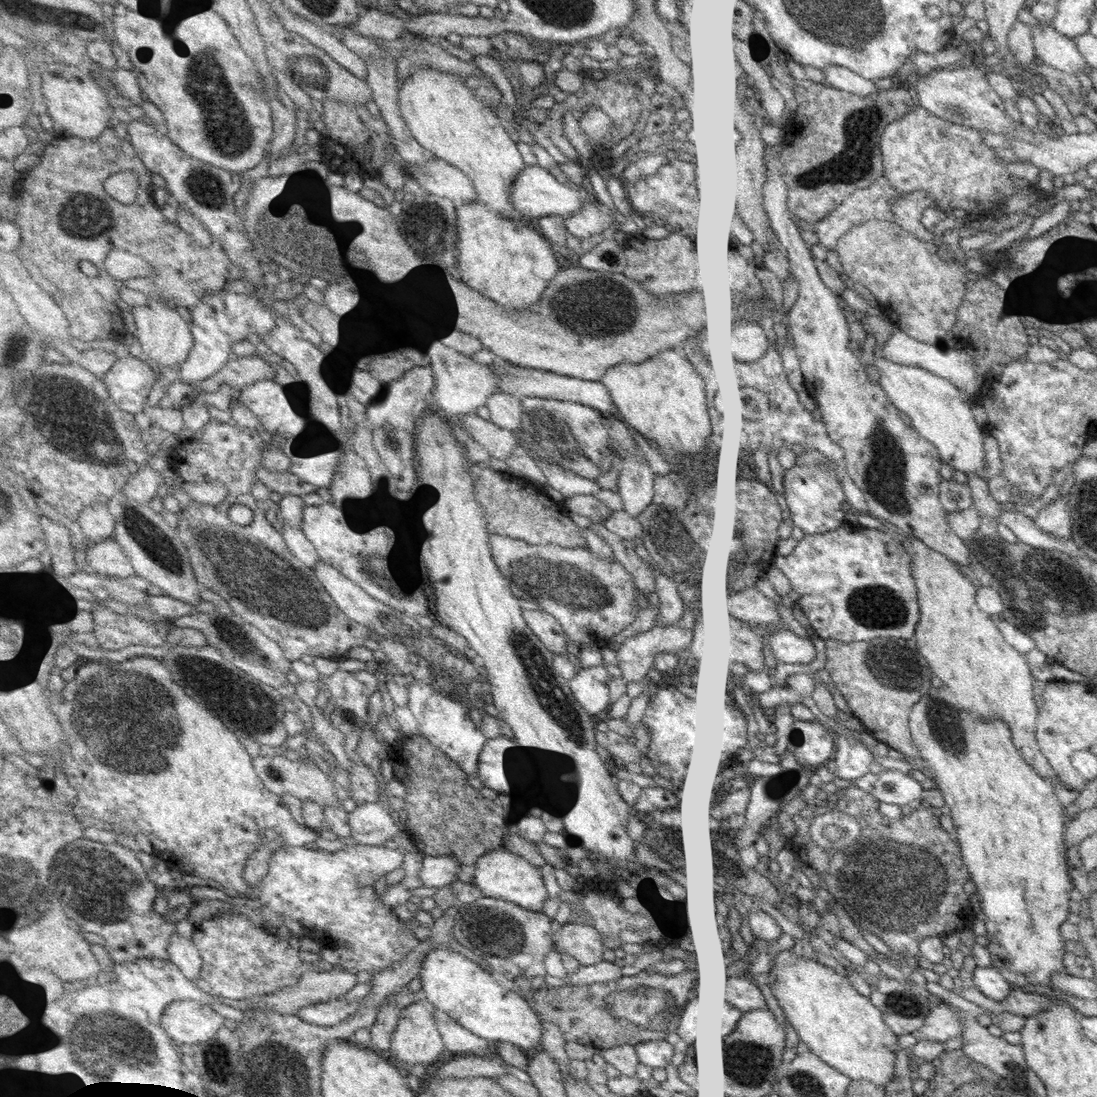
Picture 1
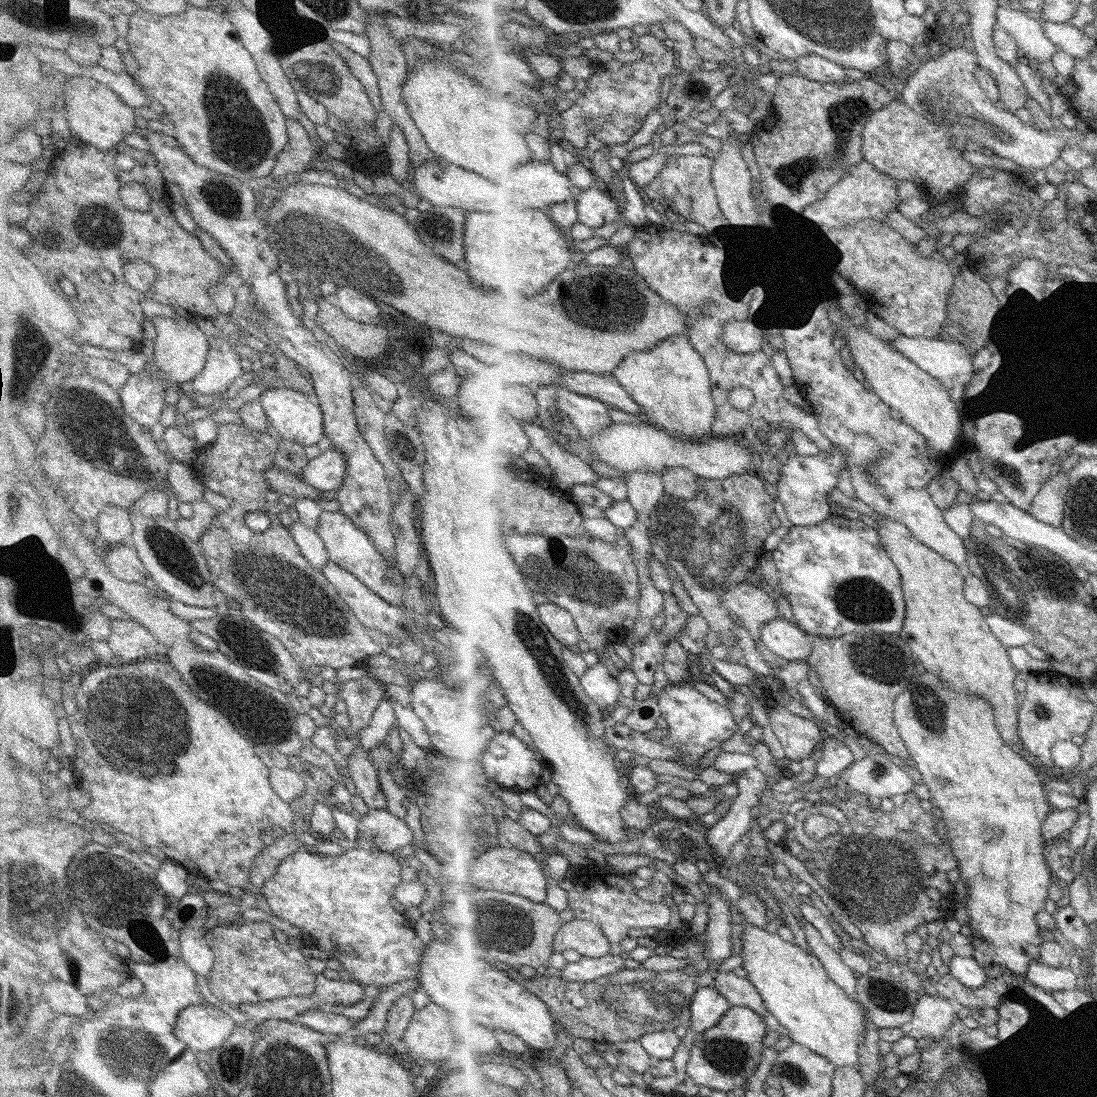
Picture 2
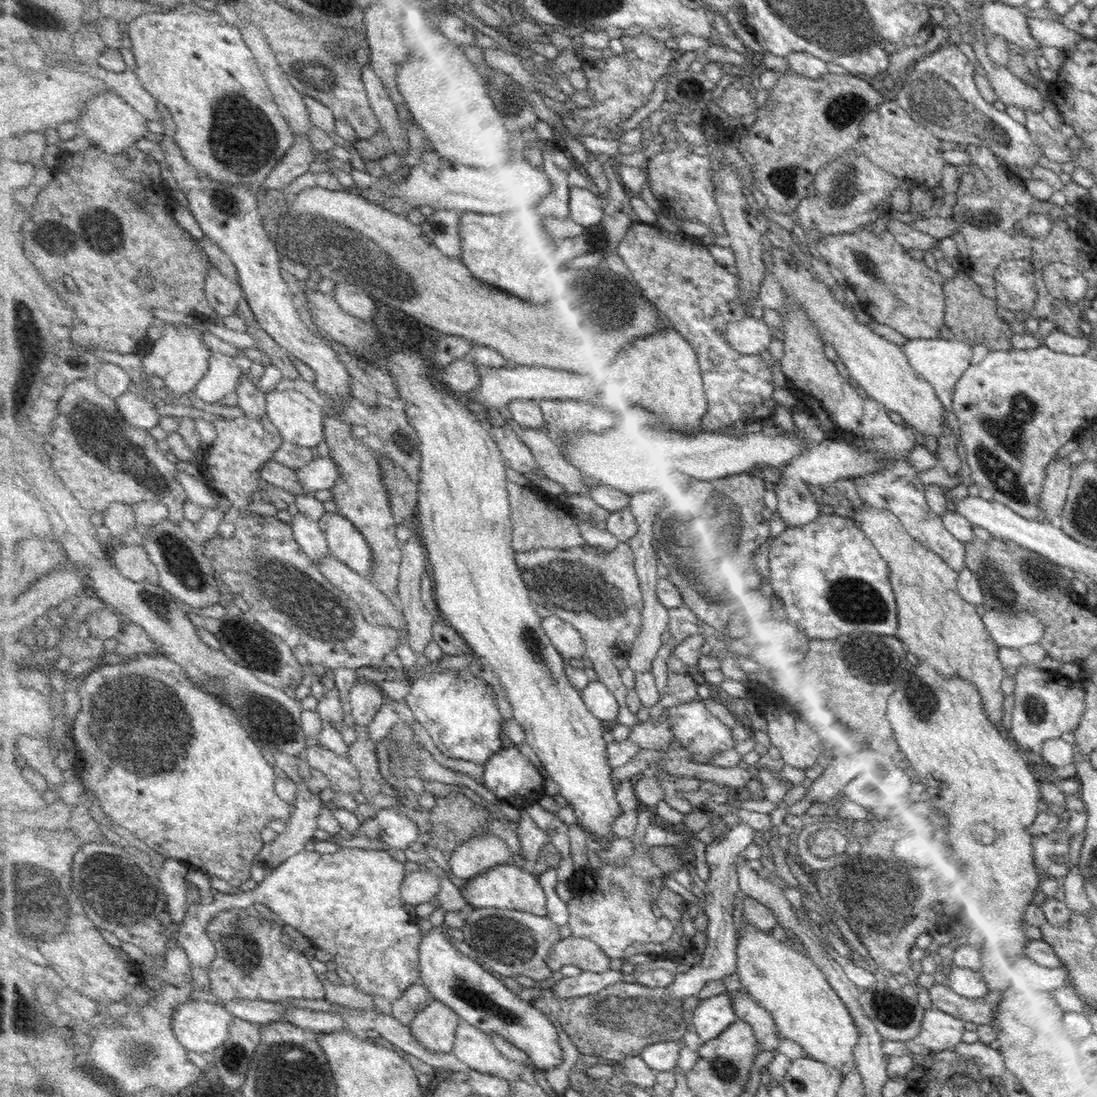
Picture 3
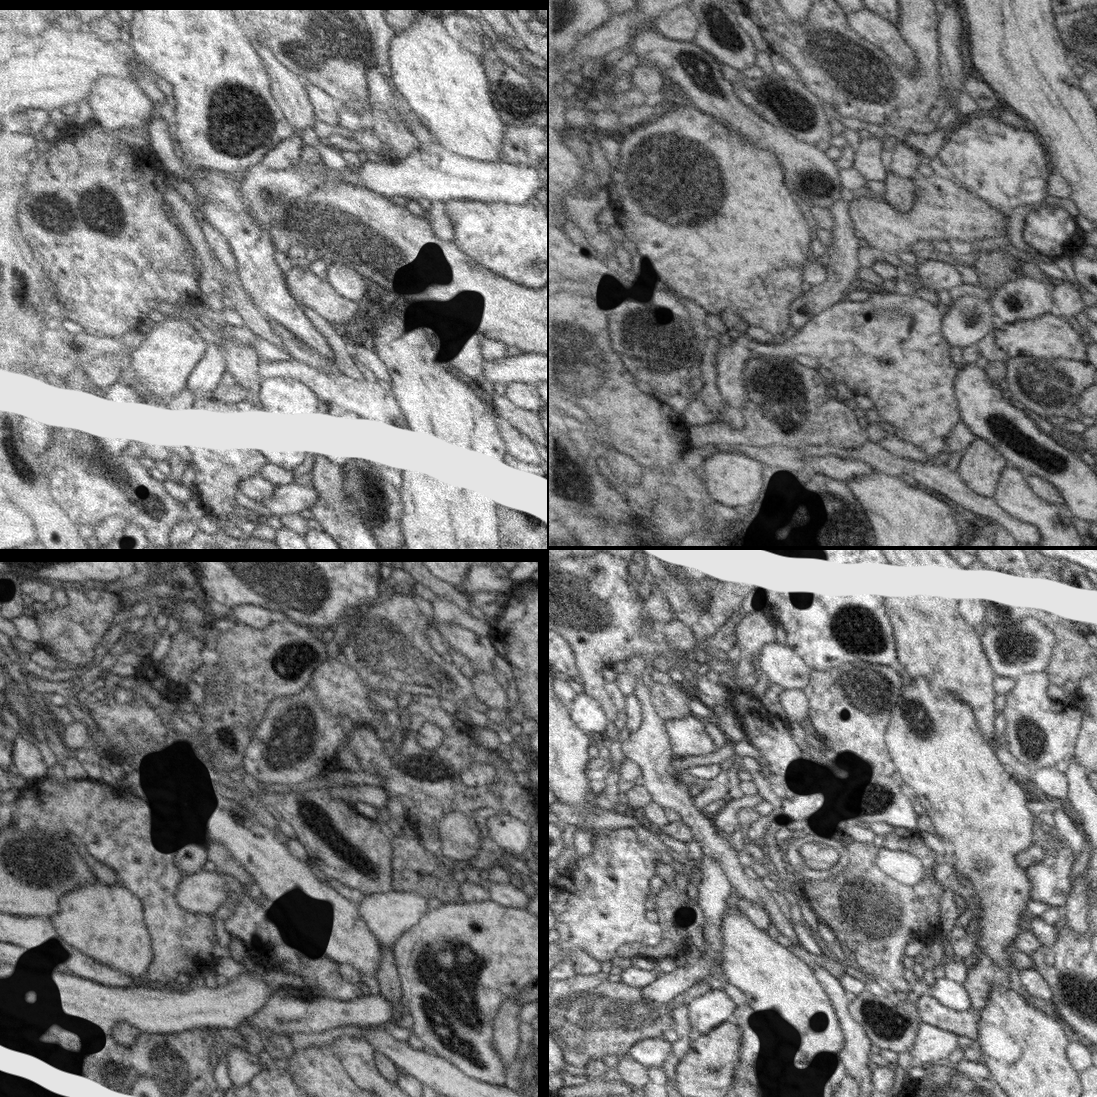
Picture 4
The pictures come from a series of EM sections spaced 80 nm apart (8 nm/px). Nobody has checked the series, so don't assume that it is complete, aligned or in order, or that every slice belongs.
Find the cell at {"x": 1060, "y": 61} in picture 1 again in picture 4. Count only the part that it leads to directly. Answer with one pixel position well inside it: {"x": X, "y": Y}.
{"x": 448, "y": 567}

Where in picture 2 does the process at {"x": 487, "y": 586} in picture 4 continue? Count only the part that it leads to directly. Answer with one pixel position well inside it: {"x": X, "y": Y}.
{"x": 1077, "y": 43}

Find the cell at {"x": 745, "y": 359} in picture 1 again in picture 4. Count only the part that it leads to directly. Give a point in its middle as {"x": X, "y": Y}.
{"x": 204, "y": 893}

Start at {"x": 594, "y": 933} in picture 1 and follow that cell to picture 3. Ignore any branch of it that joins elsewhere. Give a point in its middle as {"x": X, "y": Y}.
{"x": 585, "y": 953}

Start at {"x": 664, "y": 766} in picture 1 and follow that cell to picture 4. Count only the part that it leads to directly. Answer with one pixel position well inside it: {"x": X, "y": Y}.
{"x": 689, "y": 738}

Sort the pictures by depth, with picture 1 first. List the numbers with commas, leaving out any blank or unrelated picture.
1, 2, 3, 4

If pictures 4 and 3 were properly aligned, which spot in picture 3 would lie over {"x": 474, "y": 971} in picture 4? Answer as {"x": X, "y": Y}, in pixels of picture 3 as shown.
{"x": 1025, "y": 416}

